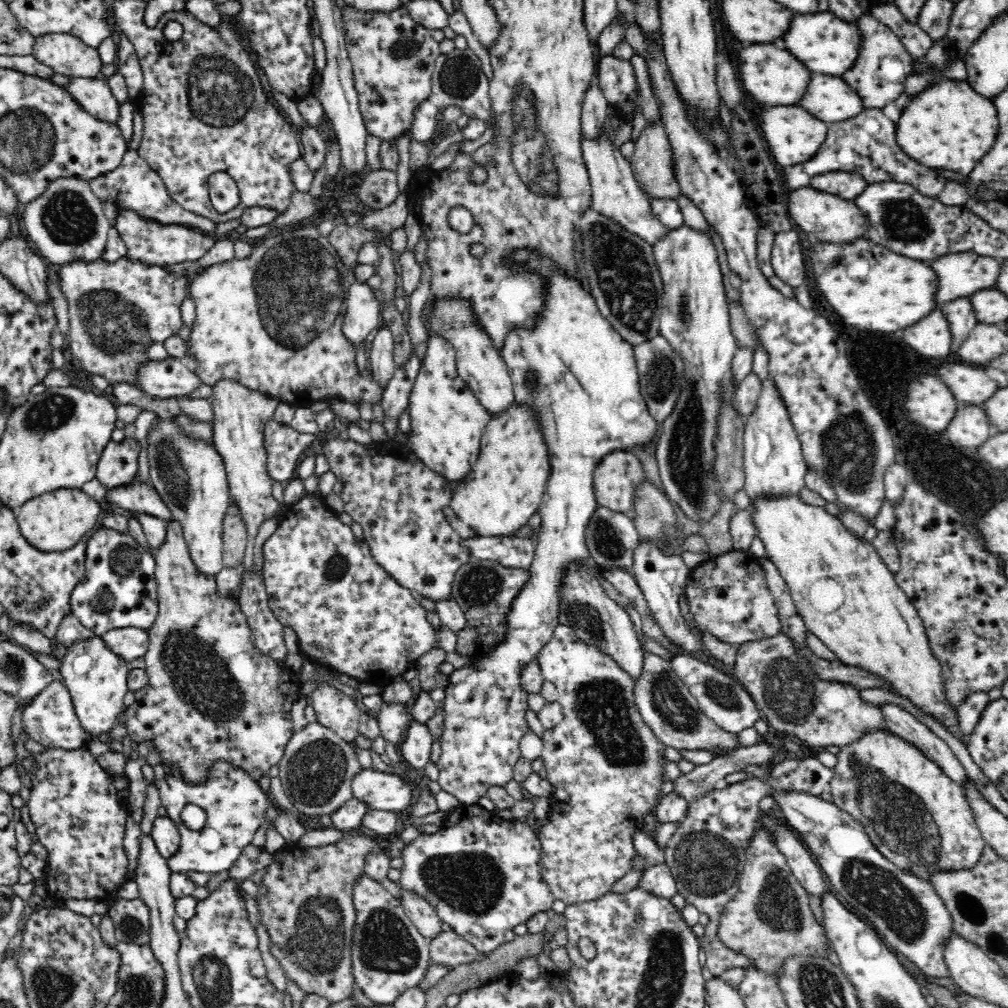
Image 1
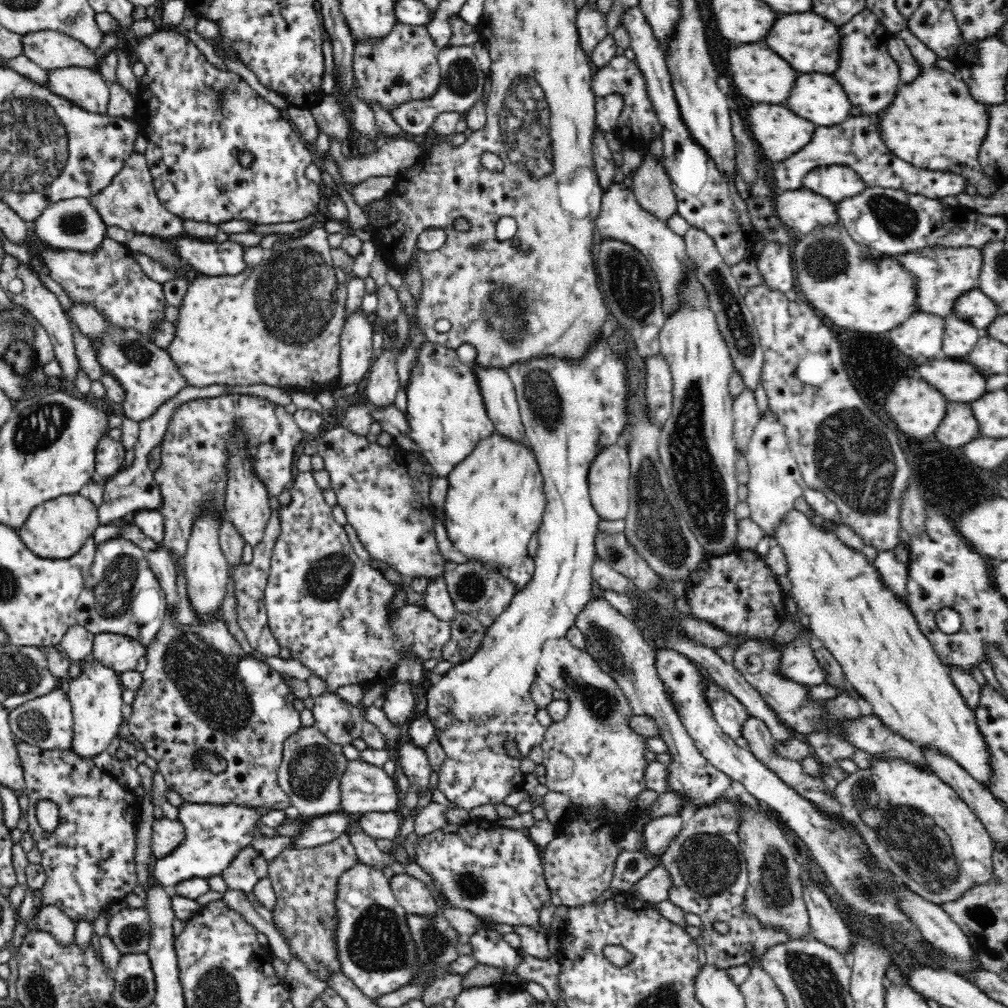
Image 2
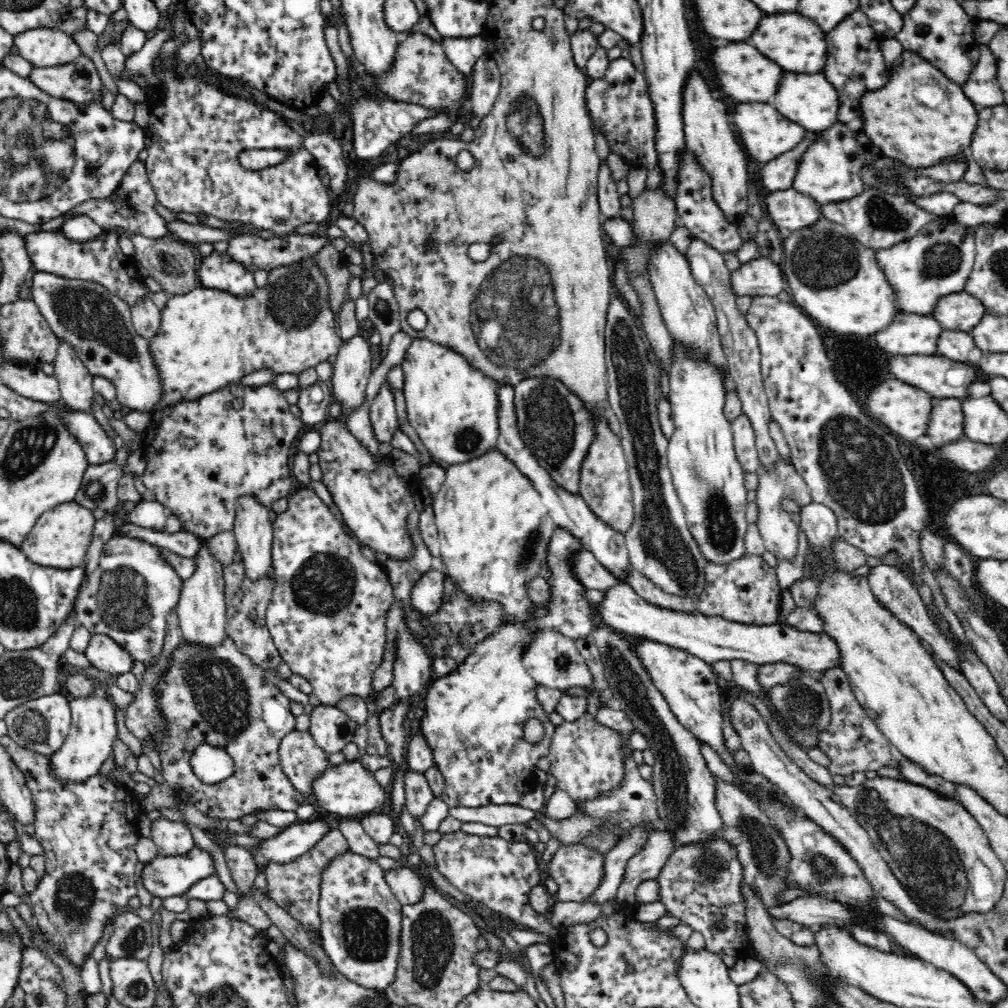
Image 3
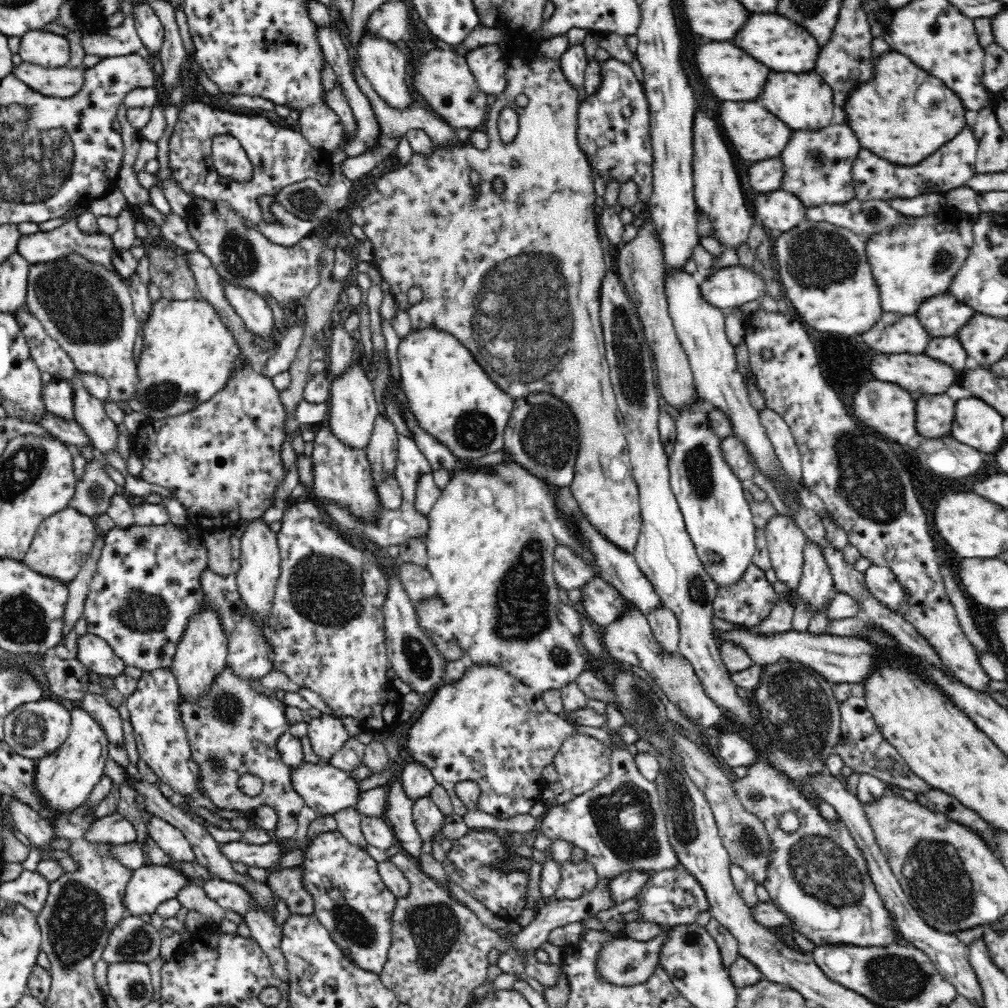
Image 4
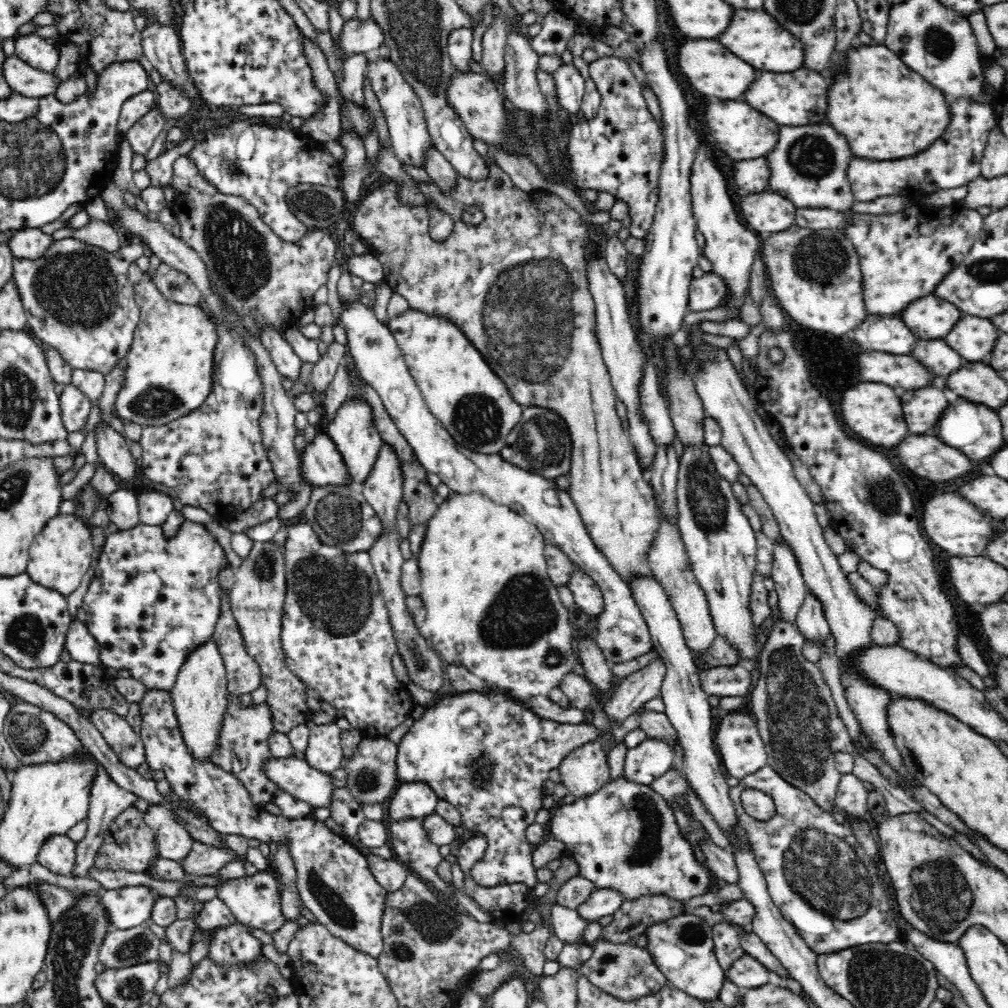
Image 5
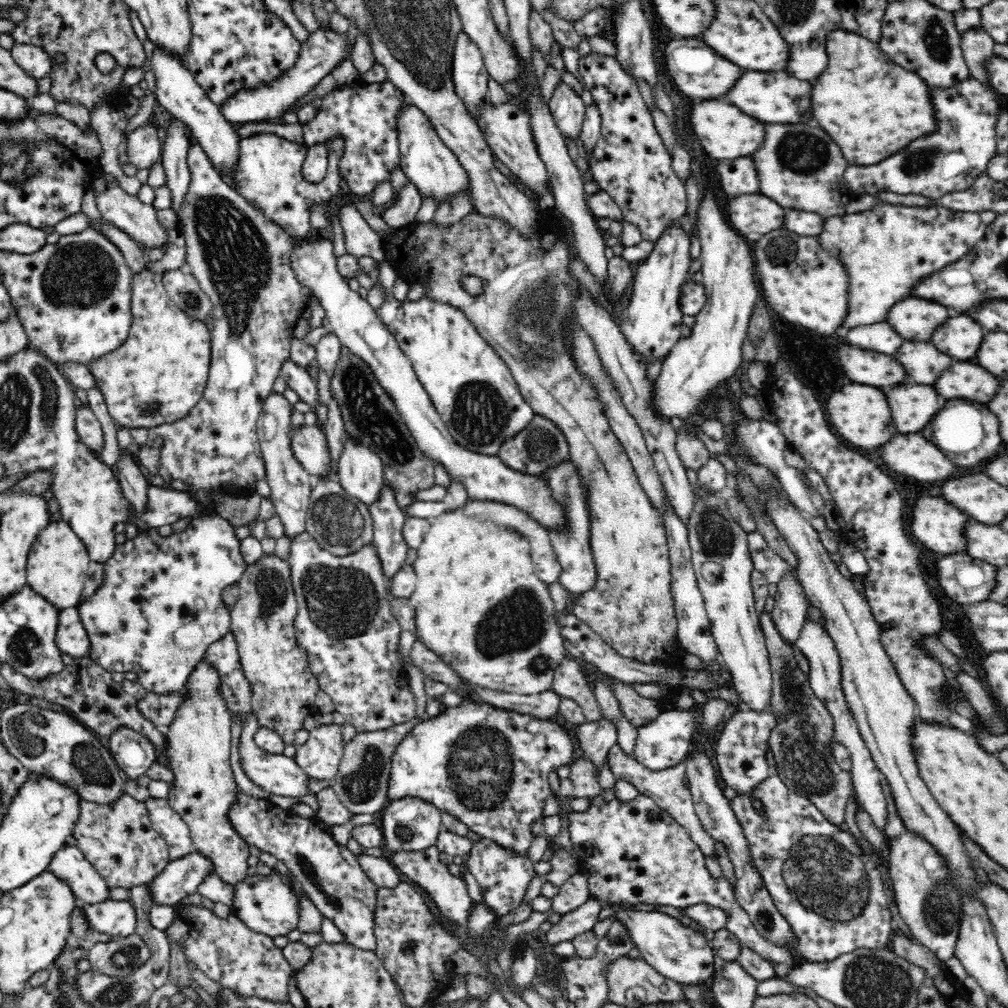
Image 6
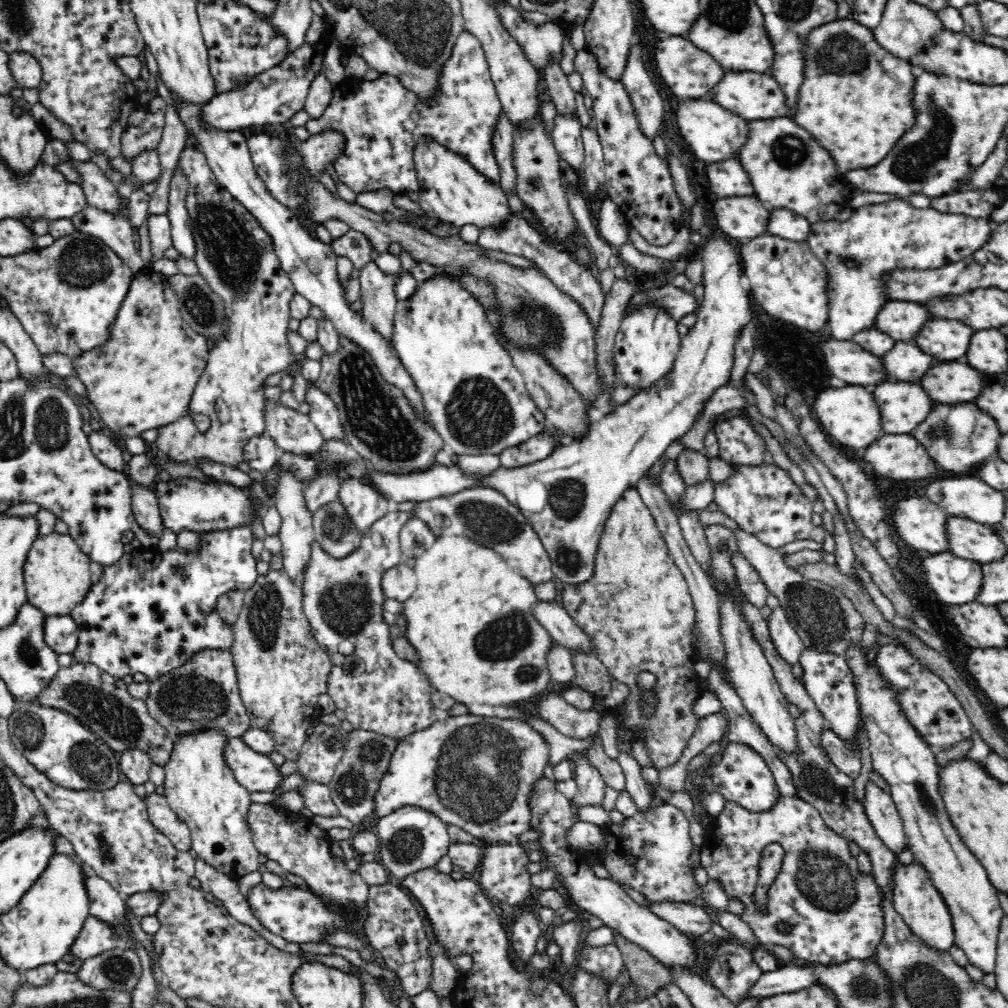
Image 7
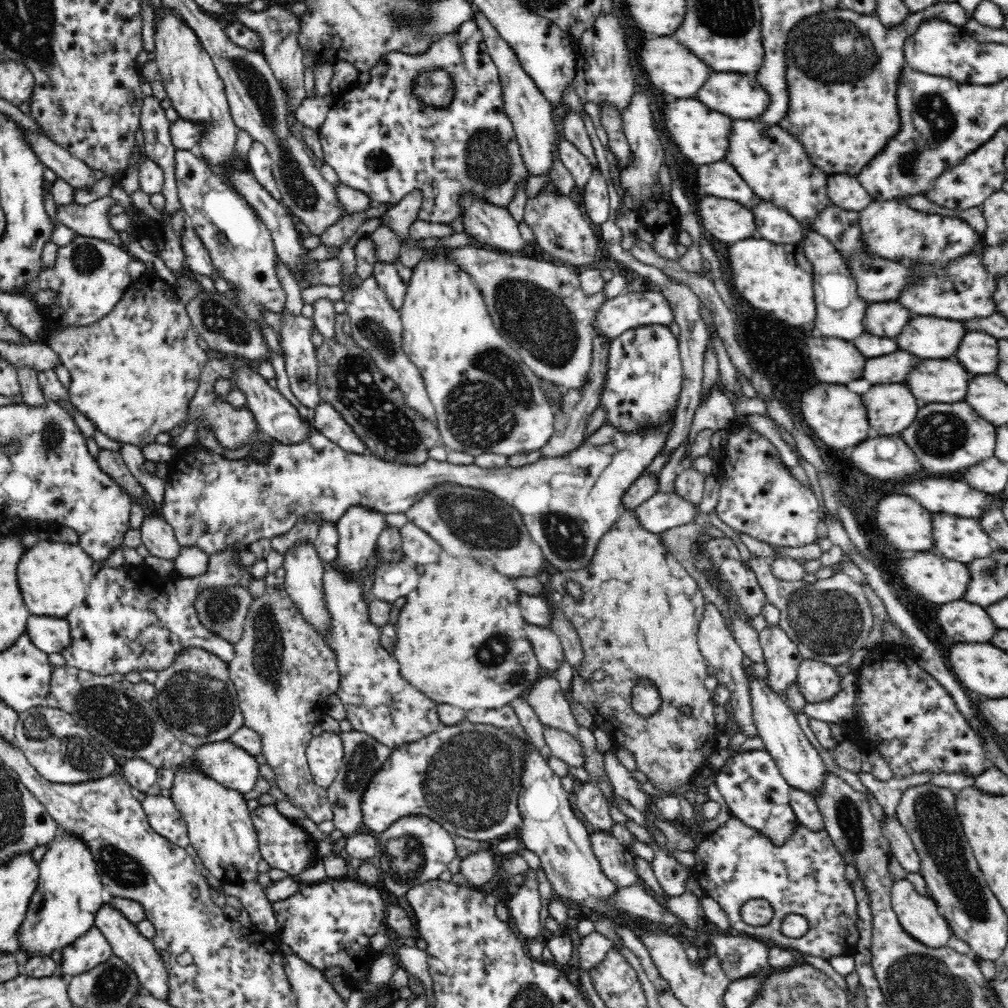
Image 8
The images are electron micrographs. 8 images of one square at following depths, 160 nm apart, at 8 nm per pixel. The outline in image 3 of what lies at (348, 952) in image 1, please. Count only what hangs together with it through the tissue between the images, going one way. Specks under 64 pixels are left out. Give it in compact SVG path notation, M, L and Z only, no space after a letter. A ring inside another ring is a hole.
M332 829L318 844L296 860L286 864L269 864L265 871L265 878L268 882L269 898L292 918L302 925L302 928L309 932L311 936L320 936L321 932L321 912L320 912L320 892L322 878L326 868L333 863L338 856L345 855L350 850L350 845L346 837L337 829Z

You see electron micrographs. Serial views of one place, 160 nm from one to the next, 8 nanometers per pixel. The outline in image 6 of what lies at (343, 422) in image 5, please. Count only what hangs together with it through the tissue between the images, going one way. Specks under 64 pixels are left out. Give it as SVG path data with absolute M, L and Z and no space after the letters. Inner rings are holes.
M349 437L344 441L336 480L346 493L370 506L379 499L385 486L383 468L384 463L376 453Z

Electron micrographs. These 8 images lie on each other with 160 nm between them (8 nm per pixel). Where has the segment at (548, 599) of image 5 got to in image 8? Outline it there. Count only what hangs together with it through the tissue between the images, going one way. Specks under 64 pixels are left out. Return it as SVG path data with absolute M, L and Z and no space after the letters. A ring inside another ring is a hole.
M443 551L440 560L436 564L425 565L425 572L420 575L418 586L405 596L407 600L400 609L398 621L395 624L396 644L394 644L394 648L390 651L390 655L392 655L394 661L398 663L400 676L408 681L416 691L420 691L437 705L447 704L465 711L474 709L489 711L502 708L504 704L512 702L516 696L524 694L524 692L530 689L532 684L538 680L538 676L540 676L544 669L538 664L538 659L536 659L536 655L534 655L532 645L530 641L526 639L525 632L522 631L525 620L521 615L520 609L518 609L517 602L520 594L521 592L514 587L512 579L494 570L494 568L488 565L482 565L474 559L454 557L448 554L448 552Z

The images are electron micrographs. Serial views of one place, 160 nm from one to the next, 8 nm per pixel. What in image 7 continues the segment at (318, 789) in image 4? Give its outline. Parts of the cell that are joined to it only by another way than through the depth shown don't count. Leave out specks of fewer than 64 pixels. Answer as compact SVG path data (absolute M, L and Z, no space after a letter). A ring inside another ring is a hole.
M232 737L226 742L225 762L236 781L247 792L271 792L283 779L266 755L249 748L240 737Z

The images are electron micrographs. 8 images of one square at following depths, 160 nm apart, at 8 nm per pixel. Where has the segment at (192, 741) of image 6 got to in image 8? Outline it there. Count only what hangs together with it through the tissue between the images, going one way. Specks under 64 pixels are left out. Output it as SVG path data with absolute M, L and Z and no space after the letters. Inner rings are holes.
M178 767L172 785L171 800L187 822L191 845L209 874L223 885L242 885L257 881L261 861L259 840L254 828L251 812L243 794L224 788L218 782L203 776L195 768Z

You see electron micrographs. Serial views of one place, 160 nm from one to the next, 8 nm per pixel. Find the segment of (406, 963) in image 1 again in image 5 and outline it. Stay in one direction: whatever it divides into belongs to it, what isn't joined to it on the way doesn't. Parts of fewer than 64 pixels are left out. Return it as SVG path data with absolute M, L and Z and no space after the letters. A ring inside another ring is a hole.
M148 690L140 703L142 728L139 734L150 768L168 779L170 788L180 799L201 809L214 830L244 836L247 840L254 838L268 846L273 843L277 848L284 845L294 862L296 884L305 907L335 937L356 951L377 958L382 952L381 922L388 892L375 880L369 861L356 849L355 842L334 833L312 815L306 820L272 815L264 805L254 803L238 778L216 764L195 760L185 748L168 693Z

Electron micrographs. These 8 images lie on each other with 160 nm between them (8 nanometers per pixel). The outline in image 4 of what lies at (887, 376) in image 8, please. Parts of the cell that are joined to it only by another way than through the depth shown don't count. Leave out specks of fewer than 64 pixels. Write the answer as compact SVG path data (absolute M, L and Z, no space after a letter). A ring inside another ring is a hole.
M958 336L932 337L924 354L934 356L936 360L946 362L958 371L966 369L966 364L972 364L968 360L968 352L960 342Z

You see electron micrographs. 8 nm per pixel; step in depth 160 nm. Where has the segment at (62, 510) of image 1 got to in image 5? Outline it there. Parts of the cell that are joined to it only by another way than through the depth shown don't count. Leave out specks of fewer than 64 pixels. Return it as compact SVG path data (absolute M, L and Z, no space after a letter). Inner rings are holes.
M58 514L46 523L46 527L32 541L25 573L38 584L54 589L68 598L72 592L78 590L82 576L90 568L94 551L92 542L90 530L77 517Z

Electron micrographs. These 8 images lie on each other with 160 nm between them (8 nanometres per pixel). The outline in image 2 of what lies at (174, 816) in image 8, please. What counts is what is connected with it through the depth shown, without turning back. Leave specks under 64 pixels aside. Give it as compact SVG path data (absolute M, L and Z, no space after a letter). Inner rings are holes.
M165 817L156 819L151 832L152 854L157 859L164 858L179 846L184 836L185 828L180 821Z

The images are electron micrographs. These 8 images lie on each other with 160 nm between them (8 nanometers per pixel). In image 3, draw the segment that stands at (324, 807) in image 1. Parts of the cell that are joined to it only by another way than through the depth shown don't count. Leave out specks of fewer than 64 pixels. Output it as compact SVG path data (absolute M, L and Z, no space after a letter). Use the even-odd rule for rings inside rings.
M309 731L290 732L279 745L279 764L283 776L302 796L304 804L312 806L315 811L322 809L314 791L315 781L334 767L328 755Z

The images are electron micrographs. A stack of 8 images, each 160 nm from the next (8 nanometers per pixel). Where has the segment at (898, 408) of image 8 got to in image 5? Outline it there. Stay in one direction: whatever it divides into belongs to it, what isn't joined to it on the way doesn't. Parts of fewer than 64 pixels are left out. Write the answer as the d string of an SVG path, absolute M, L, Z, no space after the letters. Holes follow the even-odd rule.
M920 388L918 392L902 394L902 410L908 422L908 430L914 434L932 431L936 422L941 420L948 400L942 390Z

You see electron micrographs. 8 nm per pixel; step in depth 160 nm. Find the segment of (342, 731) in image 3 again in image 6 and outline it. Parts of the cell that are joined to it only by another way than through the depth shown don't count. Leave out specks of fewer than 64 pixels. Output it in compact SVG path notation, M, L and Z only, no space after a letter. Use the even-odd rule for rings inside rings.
M320 723L309 732L305 744L296 746L294 760L309 778L332 782L338 773L345 744L340 725Z

